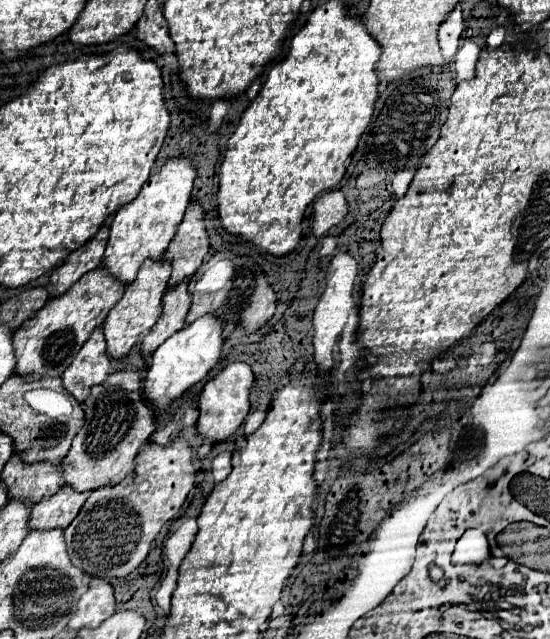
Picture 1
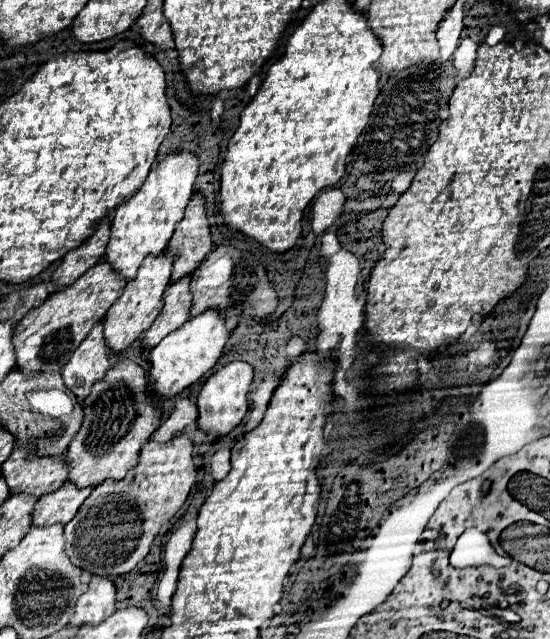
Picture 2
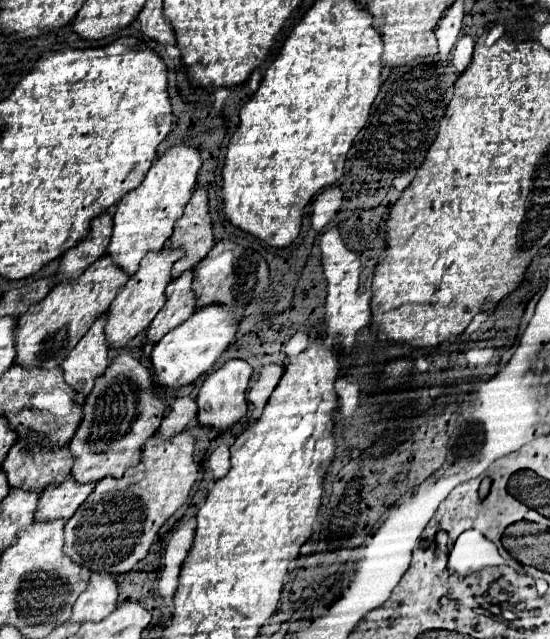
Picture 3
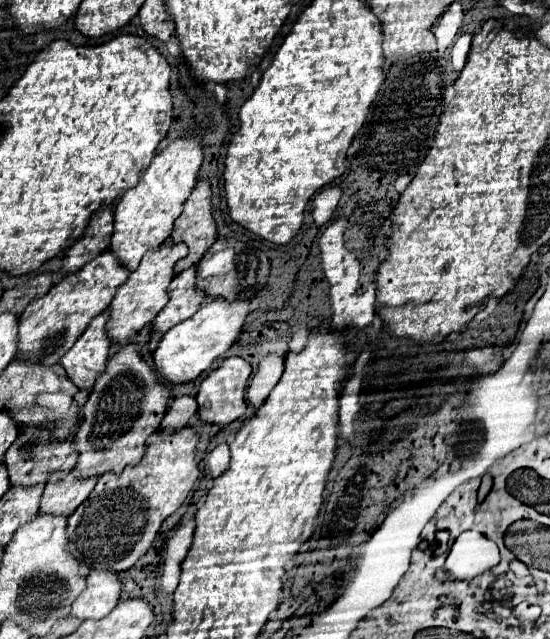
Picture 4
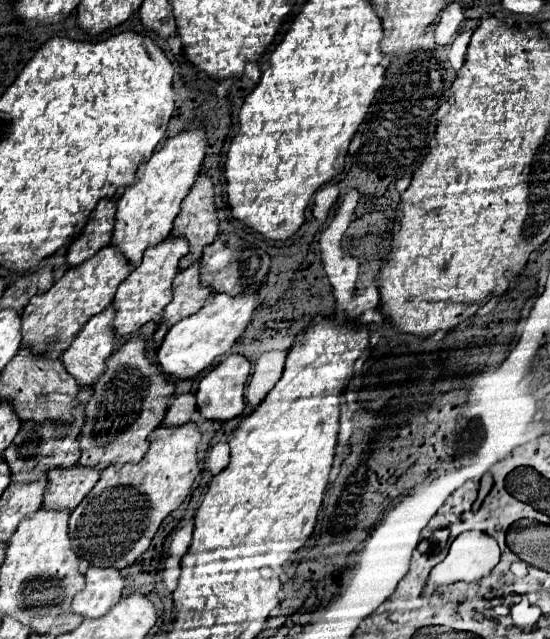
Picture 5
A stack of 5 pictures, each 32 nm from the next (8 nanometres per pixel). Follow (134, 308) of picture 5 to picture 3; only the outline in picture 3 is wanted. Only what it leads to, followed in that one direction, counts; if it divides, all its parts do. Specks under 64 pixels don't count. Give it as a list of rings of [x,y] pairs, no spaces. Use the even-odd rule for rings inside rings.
[[[162,248],[160,252],[148,252],[144,260],[140,262],[140,268],[134,276],[128,278],[128,282],[120,288],[116,300],[110,304],[108,320],[106,320],[106,336],[110,346],[124,348],[136,334],[146,330],[154,316],[162,310],[166,304],[166,286],[172,282],[172,264],[184,256],[184,248]]]

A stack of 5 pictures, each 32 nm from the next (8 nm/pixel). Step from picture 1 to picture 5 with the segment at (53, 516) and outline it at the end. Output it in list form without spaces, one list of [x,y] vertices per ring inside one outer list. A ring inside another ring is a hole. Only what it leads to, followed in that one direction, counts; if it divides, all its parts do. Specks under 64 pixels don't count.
[[[80,464],[72,468],[52,468],[48,472],[50,484],[48,494],[44,494],[46,508],[66,508],[74,510],[90,488],[98,482],[98,468],[82,468]]]

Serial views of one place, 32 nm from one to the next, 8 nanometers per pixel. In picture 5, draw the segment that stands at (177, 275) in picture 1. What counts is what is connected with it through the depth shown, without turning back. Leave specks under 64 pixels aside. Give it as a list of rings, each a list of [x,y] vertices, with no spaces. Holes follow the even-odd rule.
[[[198,174],[194,186],[182,202],[182,210],[174,220],[174,236],[186,236],[190,252],[180,260],[180,268],[188,268],[202,256],[202,248],[218,236],[218,210],[214,204],[214,184],[210,174]]]

